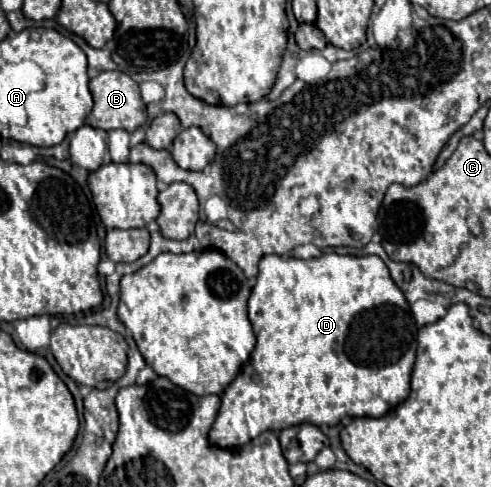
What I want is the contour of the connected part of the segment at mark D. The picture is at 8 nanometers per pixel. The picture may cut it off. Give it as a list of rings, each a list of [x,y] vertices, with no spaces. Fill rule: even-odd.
[[[323,252],[317,258],[299,260],[299,258],[281,258],[277,254],[267,254],[259,262],[257,284],[251,290],[249,320],[253,324],[257,344],[255,344],[255,350],[251,352],[249,362],[245,364],[245,370],[241,370],[237,378],[221,394],[221,408],[209,432],[209,442],[213,446],[219,446],[219,448],[243,446],[245,442],[249,442],[251,438],[259,436],[265,430],[279,432],[283,428],[303,424],[303,422],[309,422],[315,426],[321,426],[321,424],[335,426],[343,416],[379,418],[409,396],[409,378],[411,378],[411,368],[413,368],[415,350],[417,350],[417,324],[413,322],[413,314],[411,314],[411,308],[407,306],[403,292],[391,280],[389,270],[379,256],[349,256],[349,254],[337,254],[337,252]]]

